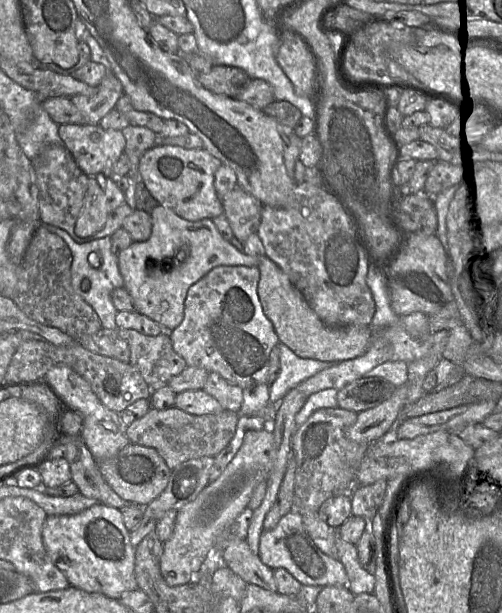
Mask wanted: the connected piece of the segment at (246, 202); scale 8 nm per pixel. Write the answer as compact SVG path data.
M239 186L228 192L221 200L234 236L241 242L257 233L261 222L262 204Z

